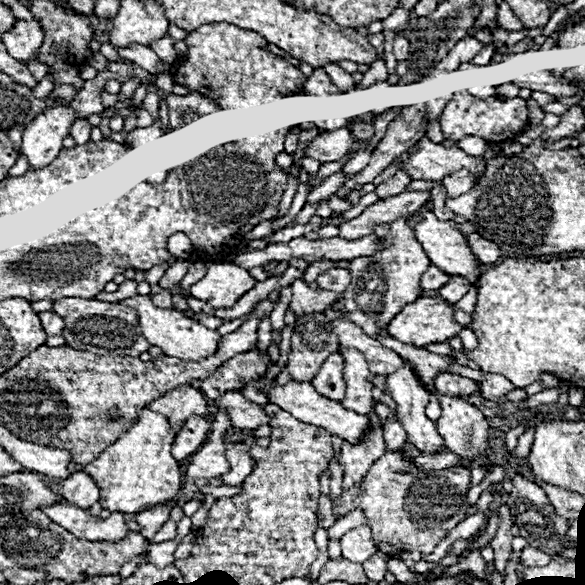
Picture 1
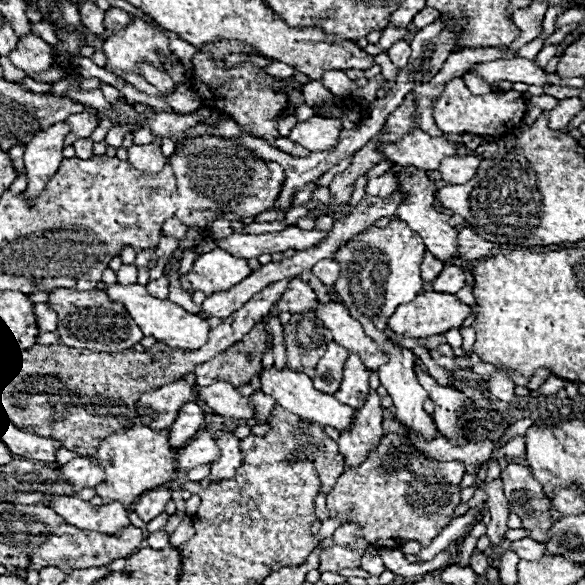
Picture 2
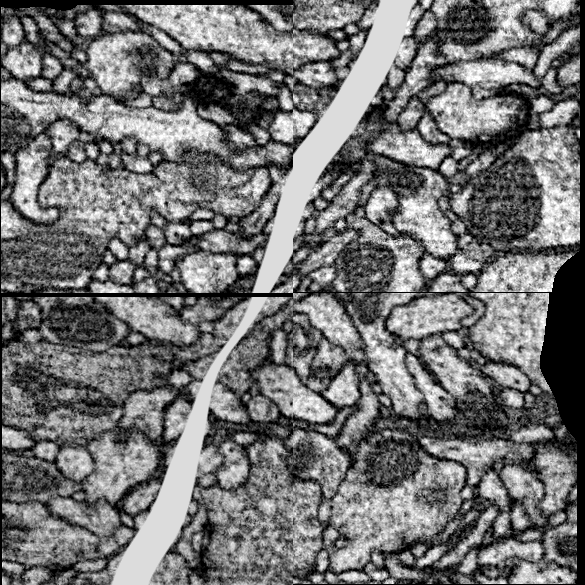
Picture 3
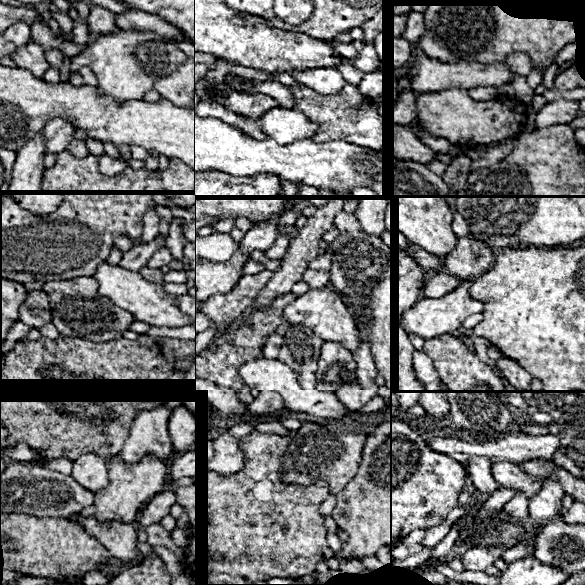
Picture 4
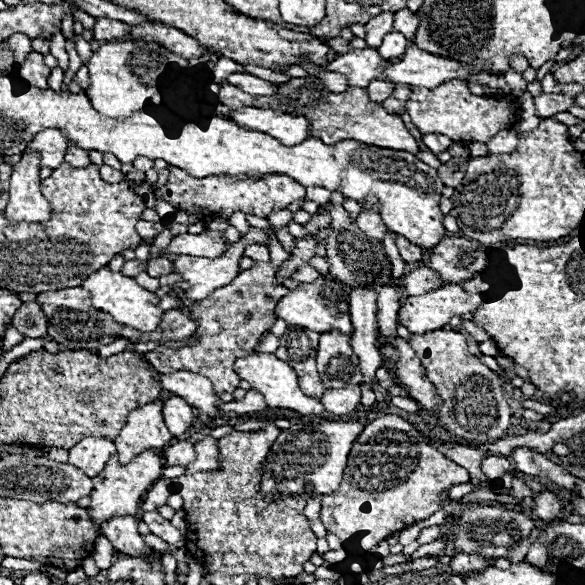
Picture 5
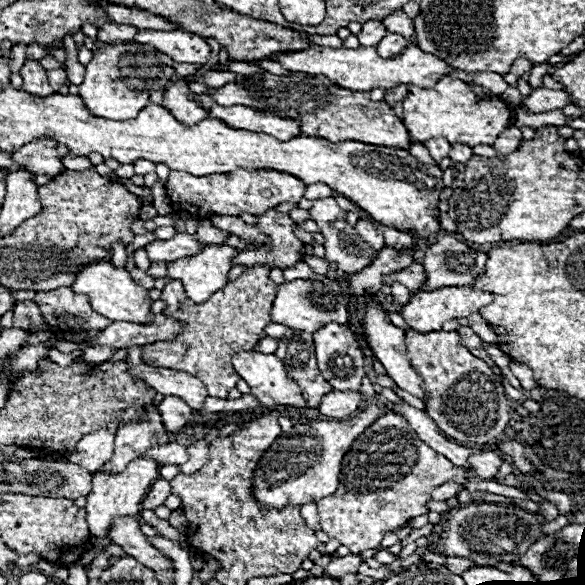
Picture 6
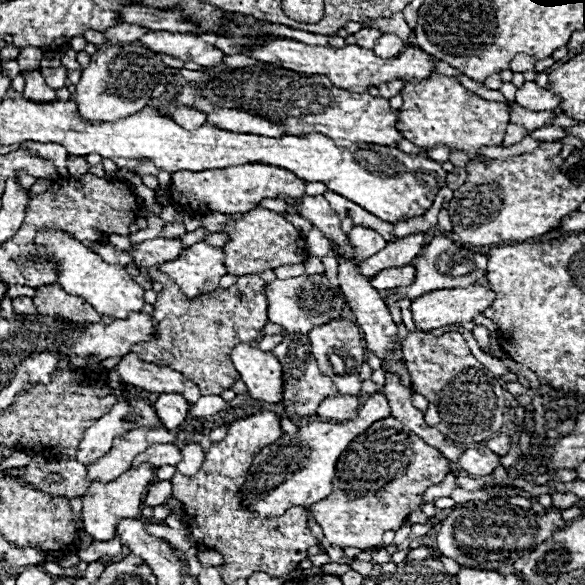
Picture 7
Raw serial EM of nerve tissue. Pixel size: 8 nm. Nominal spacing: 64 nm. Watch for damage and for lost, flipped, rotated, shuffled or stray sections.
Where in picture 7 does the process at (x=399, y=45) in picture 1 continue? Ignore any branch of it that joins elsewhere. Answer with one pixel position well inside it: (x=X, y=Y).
(x=389, y=46)

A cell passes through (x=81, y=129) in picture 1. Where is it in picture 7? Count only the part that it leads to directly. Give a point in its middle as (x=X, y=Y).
(x=77, y=167)

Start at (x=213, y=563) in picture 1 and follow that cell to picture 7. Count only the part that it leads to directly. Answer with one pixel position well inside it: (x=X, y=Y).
(x=274, y=547)

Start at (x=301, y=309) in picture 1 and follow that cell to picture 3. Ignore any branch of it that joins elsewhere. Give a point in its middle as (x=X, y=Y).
(x=234, y=370)

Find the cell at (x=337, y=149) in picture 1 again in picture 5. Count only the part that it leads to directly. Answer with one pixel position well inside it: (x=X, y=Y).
(x=287, y=129)

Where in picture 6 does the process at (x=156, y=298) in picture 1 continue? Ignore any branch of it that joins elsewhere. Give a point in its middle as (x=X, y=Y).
(x=142, y=279)

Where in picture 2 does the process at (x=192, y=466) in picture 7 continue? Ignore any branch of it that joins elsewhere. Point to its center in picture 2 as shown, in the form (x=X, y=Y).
(x=230, y=461)

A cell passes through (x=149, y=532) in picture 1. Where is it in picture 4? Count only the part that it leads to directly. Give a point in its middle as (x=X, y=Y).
(x=159, y=507)

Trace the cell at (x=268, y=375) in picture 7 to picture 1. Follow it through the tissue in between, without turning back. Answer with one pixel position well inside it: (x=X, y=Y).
(x=302, y=400)

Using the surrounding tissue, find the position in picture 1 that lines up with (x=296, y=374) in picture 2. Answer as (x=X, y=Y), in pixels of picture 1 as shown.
(x=298, y=380)

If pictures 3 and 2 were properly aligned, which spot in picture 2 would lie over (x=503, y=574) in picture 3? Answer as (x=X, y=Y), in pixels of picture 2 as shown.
(x=498, y=569)

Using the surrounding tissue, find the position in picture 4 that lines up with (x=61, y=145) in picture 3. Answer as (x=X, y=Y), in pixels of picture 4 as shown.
(x=65, y=137)

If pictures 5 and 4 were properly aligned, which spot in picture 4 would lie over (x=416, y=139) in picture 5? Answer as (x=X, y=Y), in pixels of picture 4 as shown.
(x=419, y=144)

